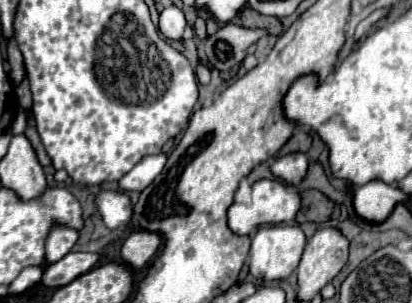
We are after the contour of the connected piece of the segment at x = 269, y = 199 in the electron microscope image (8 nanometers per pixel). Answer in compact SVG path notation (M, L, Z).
M259 180L253 184L253 194L249 198L249 202L243 204L233 204L229 208L229 228L239 234L251 234L255 228L259 228L261 224L289 224L295 220L295 214L301 208L301 192L297 188L289 188L287 184L283 184L281 180Z

